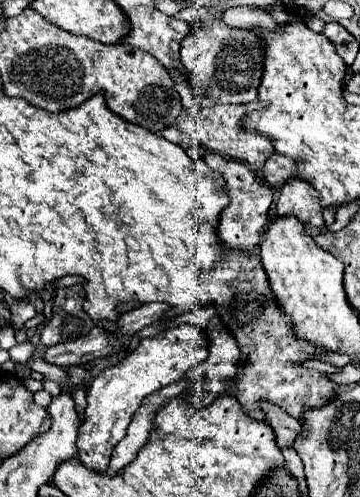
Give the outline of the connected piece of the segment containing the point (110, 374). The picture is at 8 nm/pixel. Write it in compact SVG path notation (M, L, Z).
M184 323L178 327L170 327L162 335L156 335L152 339L142 339L132 353L128 353L116 365L110 365L102 373L98 373L88 389L88 407L84 411L84 421L78 429L76 445L80 461L94 471L106 469L112 447L124 437L124 431L132 415L140 407L142 399L162 389L164 385L186 377L196 363L208 359L208 347L210 343L204 333L196 325Z

